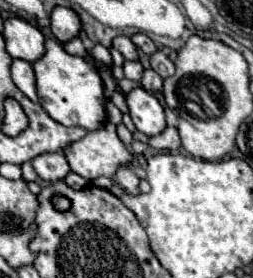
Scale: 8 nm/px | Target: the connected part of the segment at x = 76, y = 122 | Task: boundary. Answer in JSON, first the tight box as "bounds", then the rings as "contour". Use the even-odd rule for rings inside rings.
{"bounds":[33,39,105,131],"contour":[[[47,39],[45,53],[33,63],[33,69],[37,77],[39,103],[49,113],[49,117],[67,127],[83,127],[87,131],[99,129],[105,123],[103,81],[93,63],[89,63],[85,57],[67,53],[59,41]]]}

